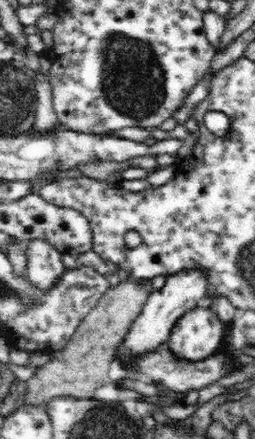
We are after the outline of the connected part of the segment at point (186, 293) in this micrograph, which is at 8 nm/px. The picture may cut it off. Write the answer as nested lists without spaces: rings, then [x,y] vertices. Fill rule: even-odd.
[[[184,269],[184,271],[178,271],[176,275],[167,276],[162,289],[158,291],[151,290],[140,316],[134,320],[133,325],[123,339],[125,351],[122,351],[121,358],[118,358],[120,364],[126,364],[126,359],[134,359],[134,355],[152,351],[158,343],[168,341],[169,333],[174,327],[175,321],[178,321],[178,318],[186,311],[203,304],[208,290],[208,286],[206,286],[208,281],[208,277],[203,271]]]

